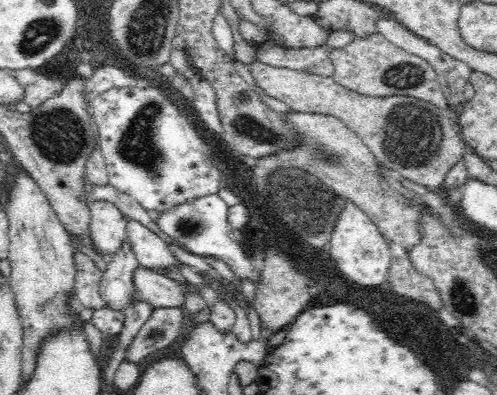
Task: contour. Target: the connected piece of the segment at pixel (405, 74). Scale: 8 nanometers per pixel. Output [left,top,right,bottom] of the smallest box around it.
[329,33,448,109]

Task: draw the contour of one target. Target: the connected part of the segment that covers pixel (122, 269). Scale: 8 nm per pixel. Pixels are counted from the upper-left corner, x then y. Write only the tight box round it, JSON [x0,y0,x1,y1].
[97,241,140,311]

